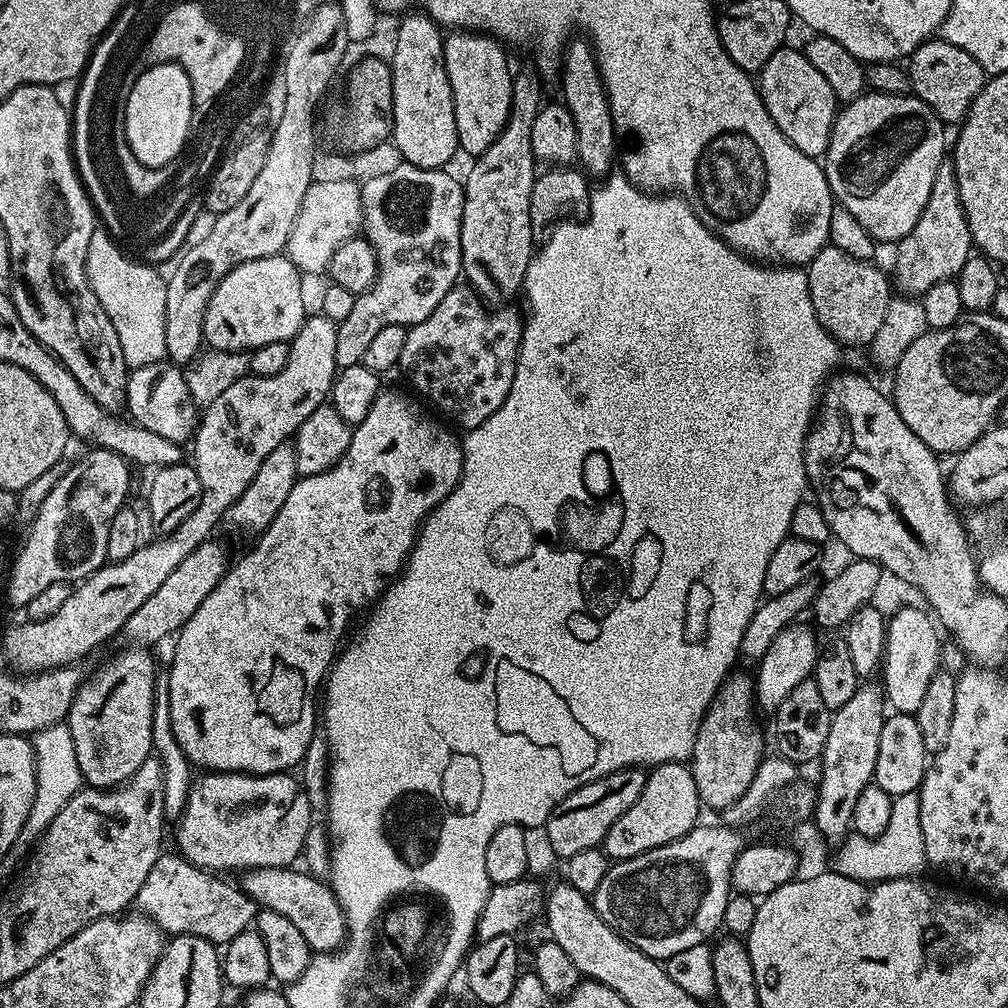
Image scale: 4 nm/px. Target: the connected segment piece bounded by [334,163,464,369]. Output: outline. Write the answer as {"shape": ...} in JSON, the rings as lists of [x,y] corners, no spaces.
{"shape":[[[401,163],[393,171],[365,179],[360,189],[360,201],[364,207],[362,232],[376,255],[376,281],[357,295],[350,315],[336,325],[338,346],[334,346],[334,358],[337,369],[361,363],[370,341],[378,335],[382,326],[411,326],[430,318],[430,314],[434,314],[434,306],[446,298],[450,289],[457,287],[462,276],[460,231],[464,185],[450,171]]]}

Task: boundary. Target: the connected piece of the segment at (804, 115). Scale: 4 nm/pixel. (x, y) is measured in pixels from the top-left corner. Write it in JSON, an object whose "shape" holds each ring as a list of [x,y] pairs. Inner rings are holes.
{"shape":[[[785,46],[770,54],[770,62],[766,62],[758,74],[758,87],[770,118],[774,118],[785,138],[802,150],[802,154],[823,157],[838,113],[838,99],[830,83],[810,64],[805,53]]]}

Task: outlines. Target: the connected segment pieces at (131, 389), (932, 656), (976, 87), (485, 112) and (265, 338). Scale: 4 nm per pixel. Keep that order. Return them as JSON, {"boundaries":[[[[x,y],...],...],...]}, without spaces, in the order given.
{"boundaries":[[[[171,362],[131,369],[128,373],[126,412],[146,430],[154,430],[154,434],[162,434],[162,438],[185,442],[193,439],[198,423],[198,408],[196,412],[197,401],[193,389],[188,389],[188,380],[180,372],[183,371]]],[[[923,607],[921,608],[900,608],[893,616],[889,615],[886,620],[888,633],[884,639],[882,687],[892,712],[916,713],[922,705],[930,678],[942,666],[940,664],[941,633],[933,617]]],[[[941,38],[925,40],[919,44],[907,61],[906,71],[915,97],[924,102],[930,110],[934,110],[936,117],[945,126],[956,126],[963,121],[974,98],[978,98],[986,83],[986,73],[982,66],[966,50]]],[[[452,30],[444,36],[444,61],[446,74],[450,78],[450,90],[454,98],[454,122],[458,126],[459,148],[476,157],[498,138],[506,126],[512,101],[513,69],[508,69],[508,56],[504,53],[505,45],[495,36],[471,30]]],[[[284,254],[262,257],[254,261],[243,261],[230,270],[213,290],[205,312],[204,339],[207,347],[216,348],[214,350],[217,353],[247,353],[253,348],[266,346],[266,342],[293,340],[306,319],[304,288],[300,285],[300,279],[302,279],[300,269],[295,268],[292,261]]]]}

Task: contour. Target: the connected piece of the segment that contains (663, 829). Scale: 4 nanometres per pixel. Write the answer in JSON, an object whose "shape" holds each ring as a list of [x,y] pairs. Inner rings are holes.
{"shape":[[[687,763],[658,764],[651,771],[644,777],[644,789],[638,802],[634,802],[634,806],[630,806],[630,810],[626,810],[626,814],[622,814],[606,834],[602,847],[609,861],[634,858],[638,854],[646,854],[646,850],[666,846],[666,842],[674,842],[697,827],[701,819],[698,786]]]}

